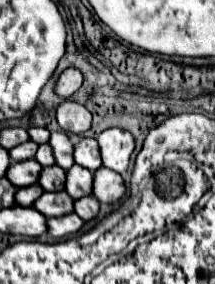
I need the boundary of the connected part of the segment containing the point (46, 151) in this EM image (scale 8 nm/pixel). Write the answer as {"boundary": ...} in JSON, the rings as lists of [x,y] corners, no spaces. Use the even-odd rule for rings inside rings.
{"boundary":[[[40,145],[38,147],[38,153],[36,153],[36,161],[42,165],[42,167],[50,167],[54,165],[54,153],[52,153],[52,147],[50,145]]]}

